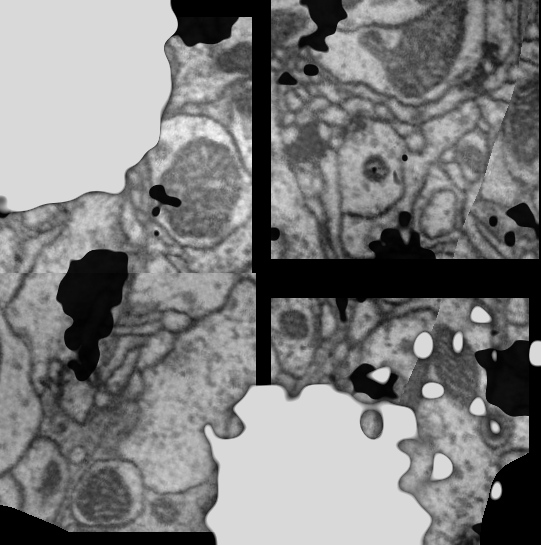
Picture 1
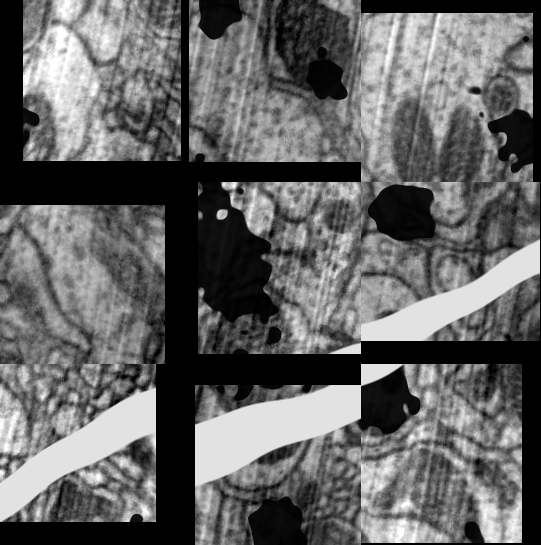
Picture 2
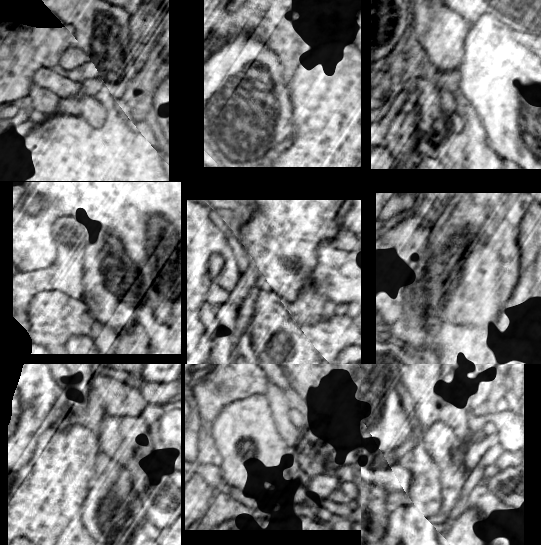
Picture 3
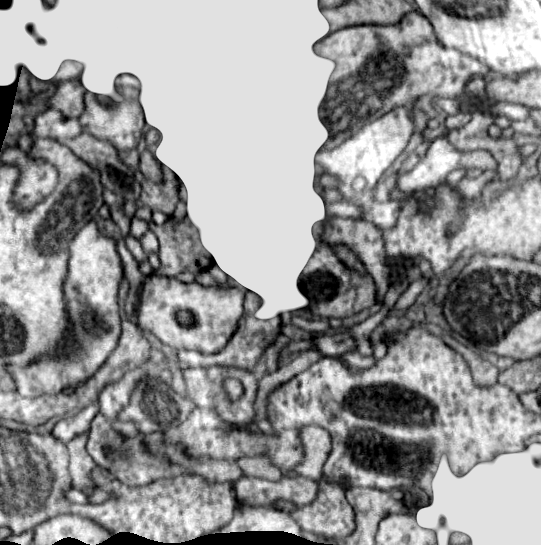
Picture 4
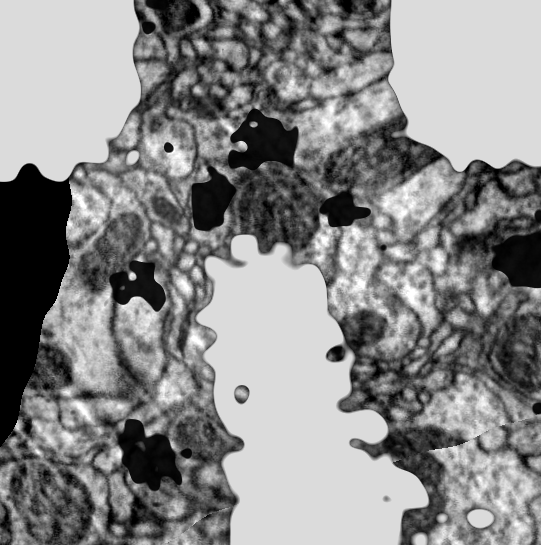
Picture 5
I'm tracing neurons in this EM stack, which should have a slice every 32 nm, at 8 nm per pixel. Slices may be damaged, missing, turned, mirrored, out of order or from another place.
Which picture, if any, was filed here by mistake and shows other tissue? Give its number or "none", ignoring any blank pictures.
none

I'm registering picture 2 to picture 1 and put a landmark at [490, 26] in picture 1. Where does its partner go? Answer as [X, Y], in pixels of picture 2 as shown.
[507, 527]

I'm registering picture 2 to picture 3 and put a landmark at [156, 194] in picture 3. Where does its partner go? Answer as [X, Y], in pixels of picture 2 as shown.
[403, 78]

